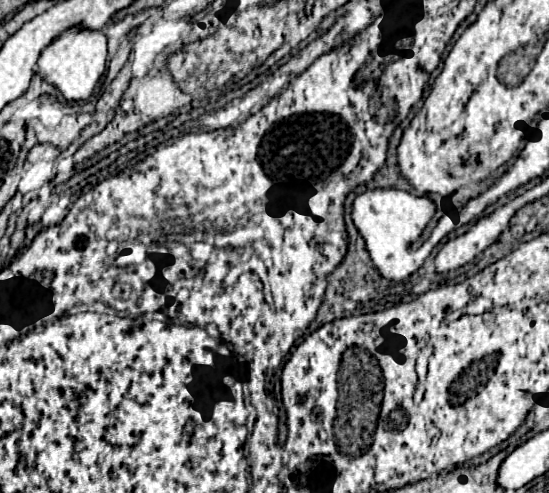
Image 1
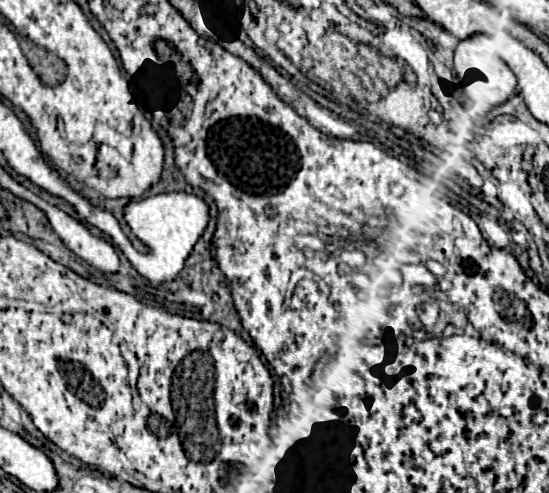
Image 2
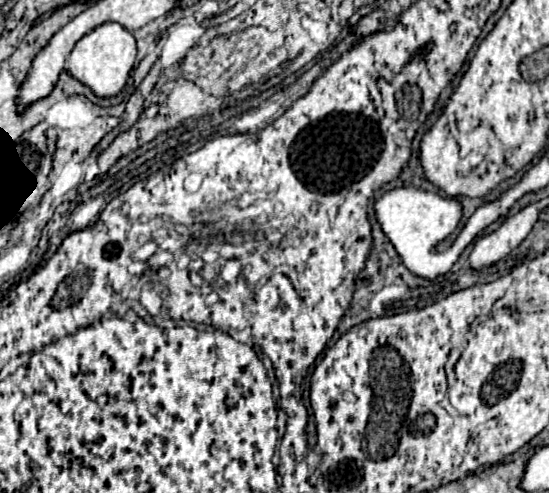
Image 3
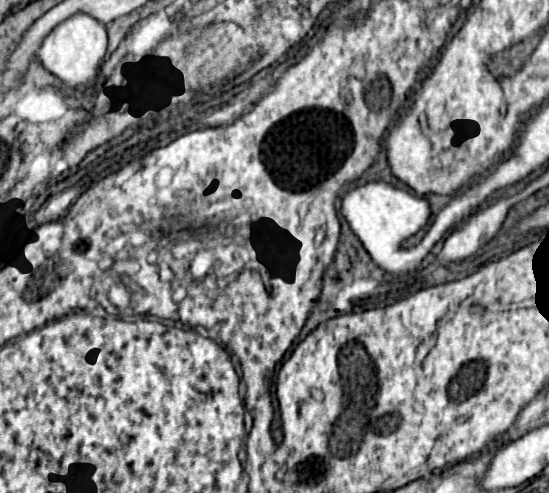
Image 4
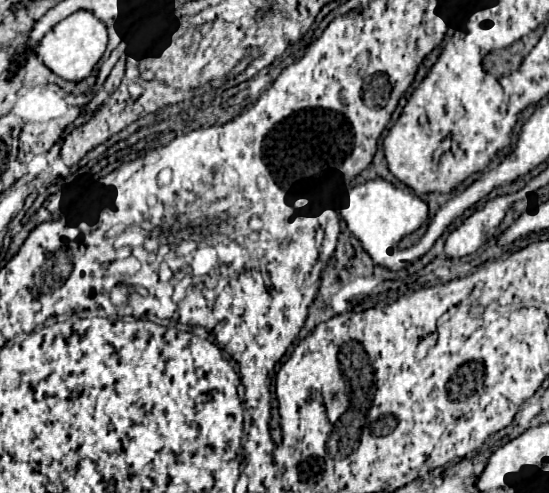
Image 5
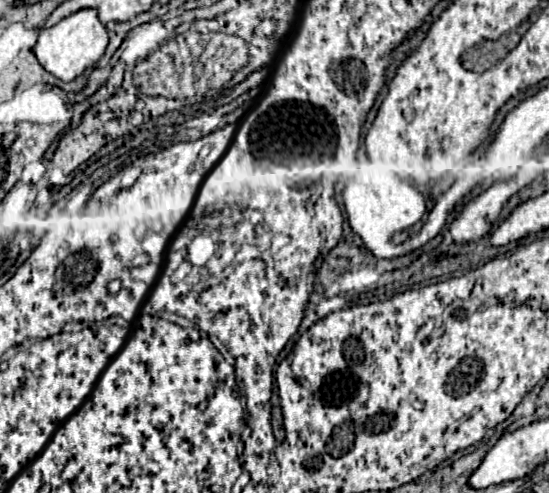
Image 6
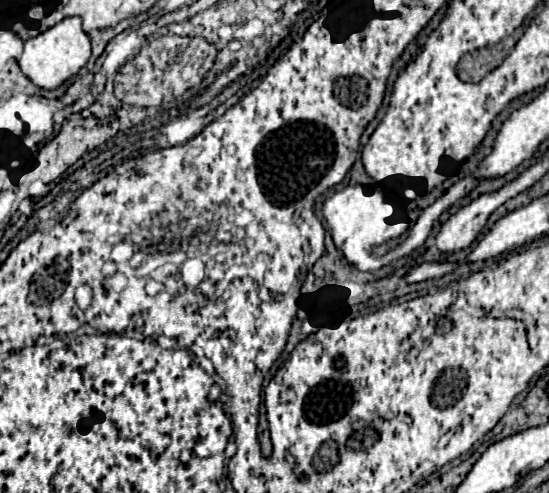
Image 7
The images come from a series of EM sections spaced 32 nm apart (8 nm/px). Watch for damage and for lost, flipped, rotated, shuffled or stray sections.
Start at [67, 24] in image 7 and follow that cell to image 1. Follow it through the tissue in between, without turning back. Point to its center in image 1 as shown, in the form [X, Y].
[75, 61]

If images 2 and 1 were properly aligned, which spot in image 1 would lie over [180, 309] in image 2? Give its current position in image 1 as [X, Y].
[374, 304]

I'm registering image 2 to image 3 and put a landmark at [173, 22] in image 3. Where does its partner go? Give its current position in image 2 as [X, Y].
[416, 28]

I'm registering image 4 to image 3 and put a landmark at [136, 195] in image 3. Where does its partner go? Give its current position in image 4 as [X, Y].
[106, 190]

